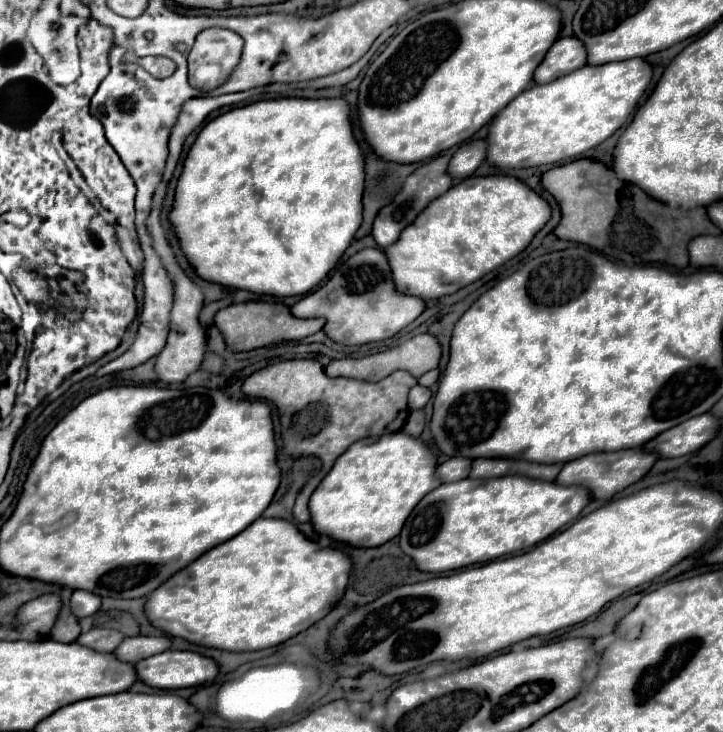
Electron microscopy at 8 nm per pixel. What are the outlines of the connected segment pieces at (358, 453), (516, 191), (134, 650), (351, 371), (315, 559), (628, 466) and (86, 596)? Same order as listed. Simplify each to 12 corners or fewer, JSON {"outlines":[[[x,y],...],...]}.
{"outlines":[[[403,431],[359,439],[311,495],[313,527],[379,547],[441,483]],[[467,177],[389,255],[397,291],[455,293],[519,255],[549,203]],[[127,637],[117,659],[139,663],[171,647],[169,637]],[[431,333],[367,357],[335,359],[329,377],[379,381],[397,369],[435,369],[441,345]],[[259,517],[149,597],[155,627],[227,651],[285,643],[353,559]],[[643,447],[569,461],[557,483],[611,499],[657,463]],[[73,591],[71,611],[79,619],[97,613],[101,597]]]}

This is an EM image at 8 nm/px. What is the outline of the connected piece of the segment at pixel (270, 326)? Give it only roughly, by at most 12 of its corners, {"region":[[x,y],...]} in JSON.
{"region":[[279,301],[229,305],[215,323],[233,351],[291,341],[323,329]]}

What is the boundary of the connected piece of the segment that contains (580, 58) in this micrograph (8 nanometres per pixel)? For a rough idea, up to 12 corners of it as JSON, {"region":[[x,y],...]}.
{"region":[[561,37],[535,71],[549,83],[587,65],[581,39]]}

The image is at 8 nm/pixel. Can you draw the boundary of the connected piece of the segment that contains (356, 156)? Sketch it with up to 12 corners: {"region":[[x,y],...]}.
{"region":[[343,99],[215,117],[169,219],[199,277],[317,287],[363,219]]}

